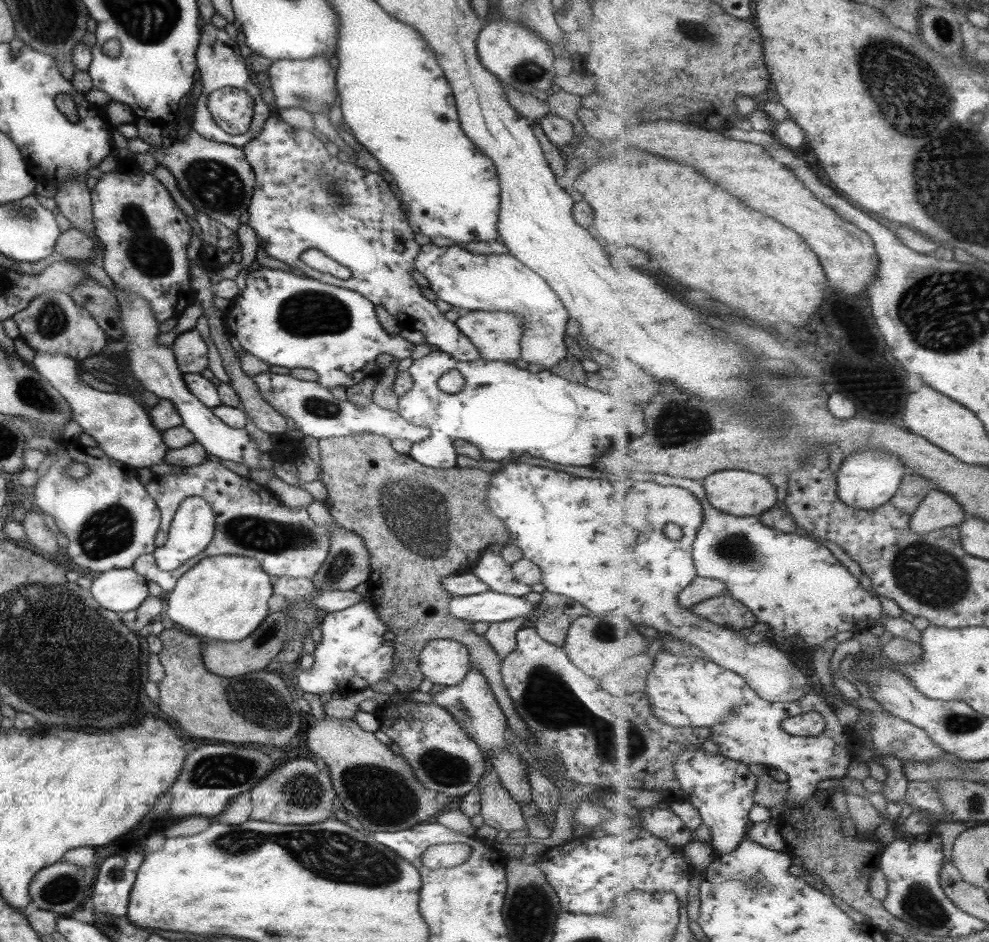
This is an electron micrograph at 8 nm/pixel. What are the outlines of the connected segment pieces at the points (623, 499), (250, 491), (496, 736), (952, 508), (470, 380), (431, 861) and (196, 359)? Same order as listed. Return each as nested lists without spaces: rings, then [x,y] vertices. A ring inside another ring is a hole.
[[[507,464],[503,466],[499,472],[492,474],[488,486],[488,508],[501,521],[504,522],[508,530],[508,542],[504,544],[515,545],[522,552],[522,557],[540,568],[542,574],[540,583],[545,586],[545,590],[553,592],[553,594],[561,594],[579,602],[581,606],[585,606],[595,616],[620,616],[629,617],[637,626],[648,633],[656,633],[667,638],[675,638],[691,645],[698,646],[701,652],[708,659],[718,663],[720,666],[733,670],[737,674],[741,674],[743,679],[747,680],[751,689],[758,692],[764,699],[769,702],[785,704],[786,702],[795,702],[807,697],[817,686],[815,679],[807,678],[806,674],[799,670],[794,663],[794,659],[789,657],[785,652],[778,650],[770,641],[762,641],[760,643],[749,644],[747,637],[739,635],[738,630],[729,626],[719,626],[718,623],[713,624],[706,618],[701,618],[692,607],[683,606],[679,602],[679,593],[685,590],[697,577],[698,570],[695,566],[694,559],[694,542],[698,537],[700,526],[705,521],[704,508],[697,496],[690,490],[681,488],[680,486],[663,486],[653,480],[643,476],[627,476],[625,480],[589,480],[589,478],[575,478],[569,476],[565,472],[555,472],[549,468],[541,468],[541,466],[529,466],[529,464]],[[673,522],[683,530],[682,540],[669,540],[663,532],[663,528]]]
[[[207,460],[195,466],[183,467],[180,473],[155,474],[143,488],[160,510],[160,525],[154,538],[156,547],[160,547],[166,541],[172,514],[184,498],[202,498],[212,508],[214,514],[214,535],[210,543],[175,570],[159,570],[152,554],[142,554],[135,559],[130,569],[142,576],[147,583],[155,582],[164,593],[171,592],[179,576],[208,556],[222,554],[248,556],[259,562],[259,566],[272,579],[281,577],[311,579],[328,553],[328,532],[322,526],[311,522],[306,509],[303,507],[287,509],[287,506],[265,486],[229,471],[221,463]]]
[[[472,663],[467,673],[465,673],[462,682],[455,684],[455,686],[445,687],[441,692],[431,697],[431,703],[444,708],[447,714],[457,722],[457,726],[464,733],[467,733],[467,736],[482,751],[492,750],[495,754],[499,749],[510,747],[509,744],[505,743],[505,739],[503,739],[503,732],[505,732],[507,723],[505,723],[505,718],[501,713],[496,698],[491,693],[491,690],[487,688],[487,680],[485,680],[483,674],[473,670]]]
[[[935,488],[929,490],[925,500],[912,514],[911,528],[917,534],[928,534],[935,529],[947,526],[959,527],[968,514],[948,492]]]
[[[439,349],[413,360],[406,371],[412,378],[412,387],[403,396],[398,397],[396,413],[409,424],[422,426],[429,431],[425,438],[414,442],[408,452],[410,459],[421,466],[436,469],[456,467],[455,440],[463,440],[476,446],[482,458],[487,460],[517,458],[525,452],[529,456],[543,458],[555,464],[591,466],[605,454],[609,454],[614,443],[627,443],[638,431],[638,409],[635,410],[638,407],[633,406],[637,400],[635,398],[637,392],[627,384],[621,384],[619,386],[621,390],[610,384],[605,384],[605,390],[601,388],[593,390],[569,382],[547,370],[531,368],[519,370],[503,362],[491,362],[481,358],[471,362],[459,362]],[[447,370],[457,370],[464,378],[464,387],[457,394],[445,394],[435,384],[439,376]]]
[[[463,843],[428,846],[420,856],[421,864],[429,870],[459,866],[470,857],[471,847]]]
[[[195,328],[177,333],[168,349],[182,373],[199,373],[207,366],[207,346]]]

